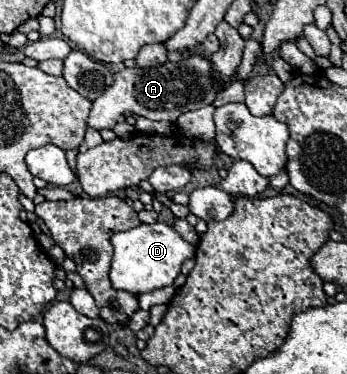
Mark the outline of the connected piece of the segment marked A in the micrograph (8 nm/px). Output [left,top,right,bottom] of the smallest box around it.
[88,55,230,129]

